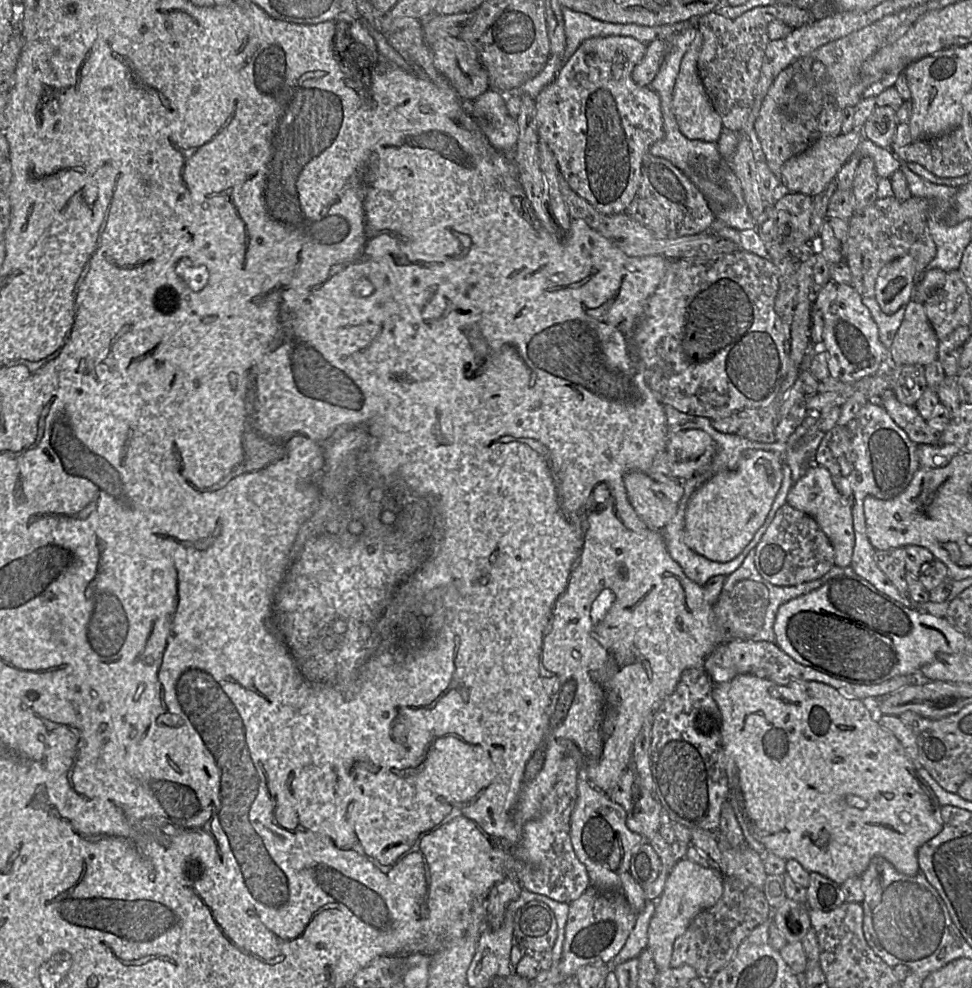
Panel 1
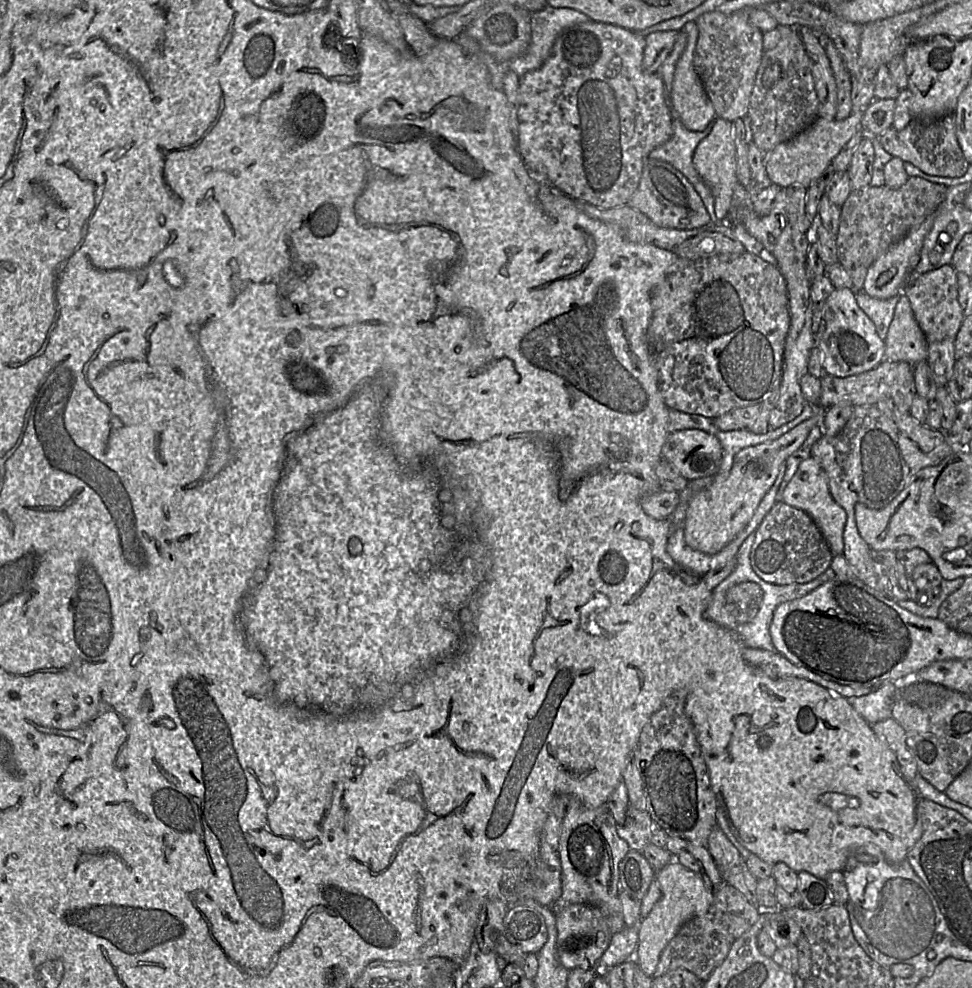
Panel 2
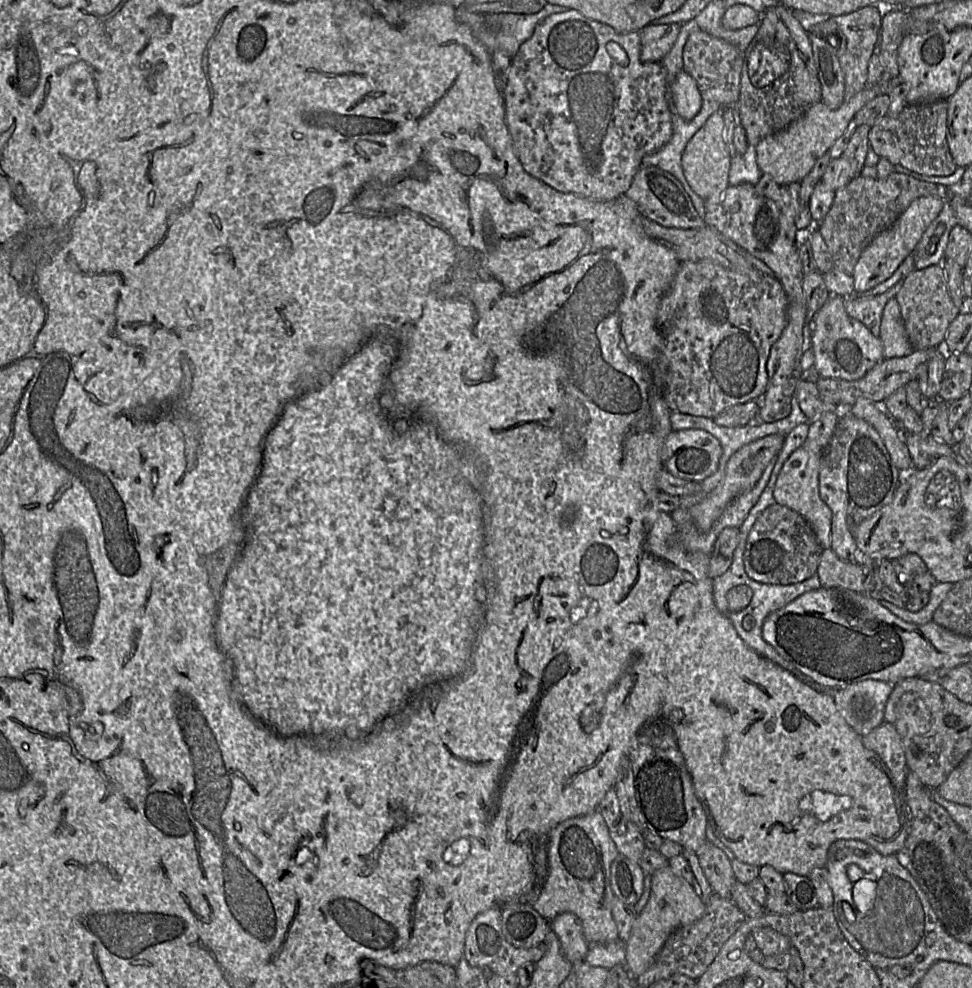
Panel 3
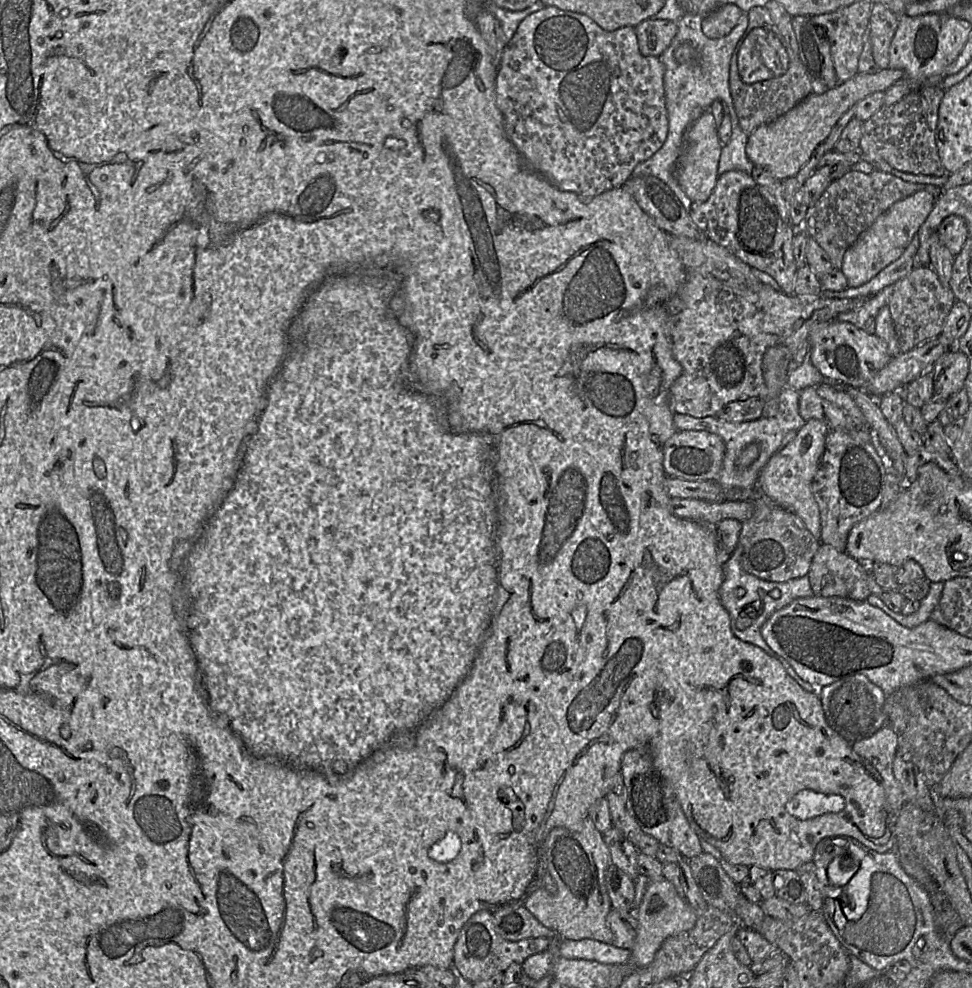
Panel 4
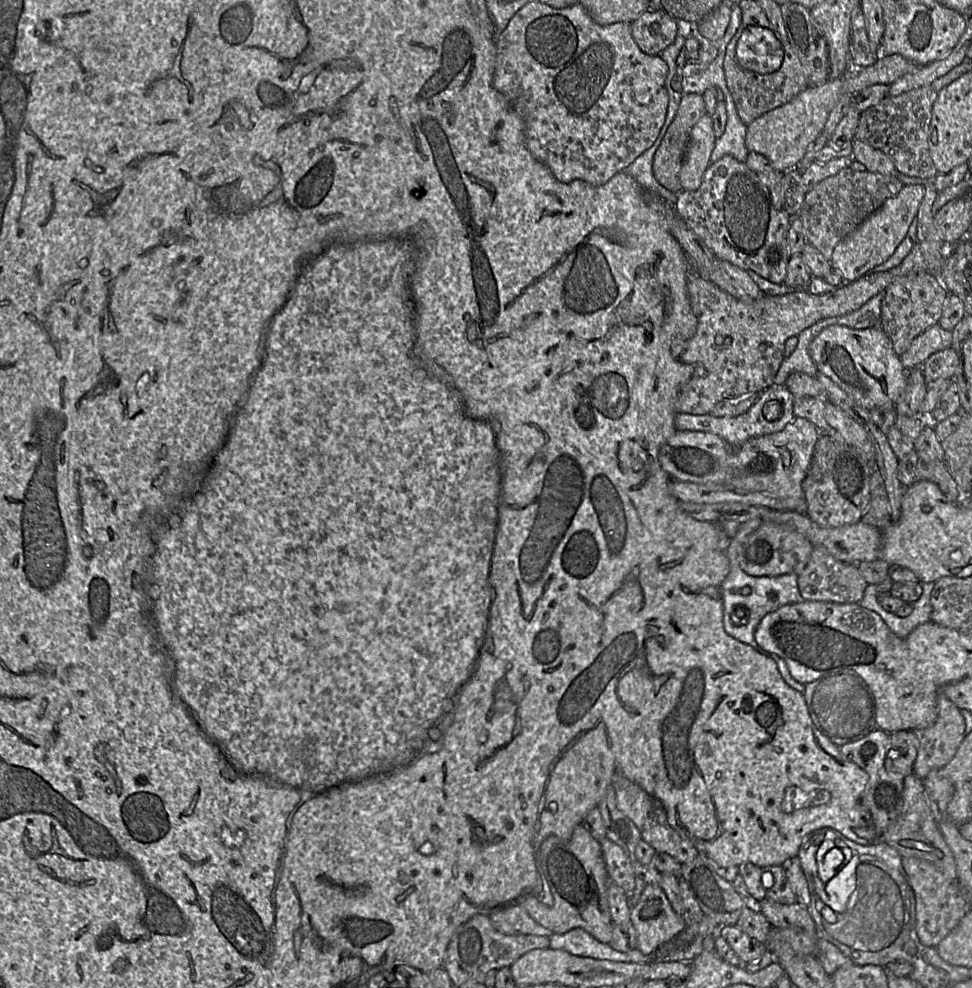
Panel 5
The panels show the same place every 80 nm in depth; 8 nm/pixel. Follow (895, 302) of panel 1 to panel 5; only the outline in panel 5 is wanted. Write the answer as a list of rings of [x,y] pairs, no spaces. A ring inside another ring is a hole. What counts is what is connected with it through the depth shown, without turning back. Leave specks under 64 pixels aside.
[[[904,185],[900,192],[887,199],[856,230],[844,238],[834,249],[830,263],[845,282],[853,282],[884,263],[905,238],[907,231],[916,219],[924,197],[922,185]]]

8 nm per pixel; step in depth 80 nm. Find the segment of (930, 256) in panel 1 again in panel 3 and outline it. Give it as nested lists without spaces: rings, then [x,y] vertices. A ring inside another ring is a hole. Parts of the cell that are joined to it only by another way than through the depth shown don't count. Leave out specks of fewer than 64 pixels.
[[[893,172],[887,178],[854,177],[845,187],[834,194],[832,206],[815,228],[821,233],[832,255],[834,266],[852,276],[861,253],[881,232],[891,227],[916,199],[936,197],[944,201],[948,188],[935,183]]]

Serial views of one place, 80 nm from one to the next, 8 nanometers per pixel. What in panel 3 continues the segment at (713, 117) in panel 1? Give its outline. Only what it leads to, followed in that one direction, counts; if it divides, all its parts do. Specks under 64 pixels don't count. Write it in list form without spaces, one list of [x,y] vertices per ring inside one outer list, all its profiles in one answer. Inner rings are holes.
[[[684,69],[673,84],[672,94],[676,109],[685,120],[692,120],[700,111],[703,99],[695,79]]]

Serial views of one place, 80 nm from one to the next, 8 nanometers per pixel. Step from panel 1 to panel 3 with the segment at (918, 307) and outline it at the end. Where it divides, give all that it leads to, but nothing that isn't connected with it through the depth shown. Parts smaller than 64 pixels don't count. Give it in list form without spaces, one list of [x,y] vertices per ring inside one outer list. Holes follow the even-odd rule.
[[[895,298],[884,307],[879,339],[885,359],[908,356],[915,350],[909,342],[900,307]]]

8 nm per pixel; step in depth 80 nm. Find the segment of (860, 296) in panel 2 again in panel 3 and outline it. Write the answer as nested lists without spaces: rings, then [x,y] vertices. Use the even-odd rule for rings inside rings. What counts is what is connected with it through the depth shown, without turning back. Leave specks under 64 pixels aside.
[[[899,282],[896,285],[894,285],[891,289],[874,297],[843,296],[849,298],[845,301],[846,312],[850,317],[855,318],[856,320],[863,323],[875,337],[879,338],[884,307],[891,299],[896,297],[896,294],[900,289],[901,284],[902,282]]]

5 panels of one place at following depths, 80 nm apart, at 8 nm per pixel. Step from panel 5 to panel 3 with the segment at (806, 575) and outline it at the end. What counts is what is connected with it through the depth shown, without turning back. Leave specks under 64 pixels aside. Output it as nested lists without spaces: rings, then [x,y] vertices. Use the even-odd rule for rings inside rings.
[[[823,549],[816,575],[821,587],[844,588],[866,594],[862,566],[840,559],[832,549]]]

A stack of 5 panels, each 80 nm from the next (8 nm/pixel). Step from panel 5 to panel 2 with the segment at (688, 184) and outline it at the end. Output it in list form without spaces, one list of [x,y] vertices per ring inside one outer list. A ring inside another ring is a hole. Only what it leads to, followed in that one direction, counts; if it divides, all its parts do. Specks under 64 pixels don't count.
[[[716,117],[711,124],[708,135],[697,145],[693,154],[693,165],[714,197],[713,210],[716,221],[712,223],[725,223],[724,220],[730,211],[733,189],[737,183],[735,149],[733,123],[721,117]]]

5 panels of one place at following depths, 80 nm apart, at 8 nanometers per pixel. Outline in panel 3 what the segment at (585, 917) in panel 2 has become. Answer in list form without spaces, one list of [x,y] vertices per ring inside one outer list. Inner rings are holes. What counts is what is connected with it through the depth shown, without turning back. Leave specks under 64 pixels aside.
[[[564,912],[557,915],[550,921],[549,929],[556,934],[562,953],[571,964],[584,960],[590,944],[585,940],[581,922],[575,914]]]

